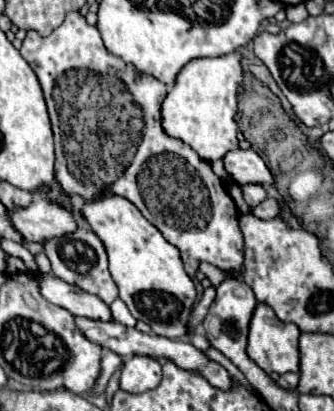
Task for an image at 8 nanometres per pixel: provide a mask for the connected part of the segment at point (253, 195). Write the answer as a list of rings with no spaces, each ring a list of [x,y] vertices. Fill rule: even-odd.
[[[241,185],[241,191],[249,205],[259,205],[259,201],[263,201],[267,197],[267,193],[261,185]]]

